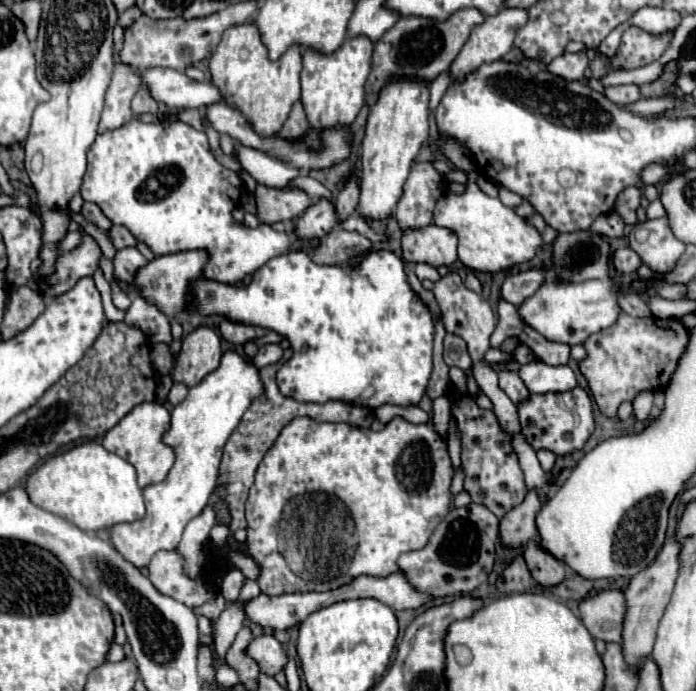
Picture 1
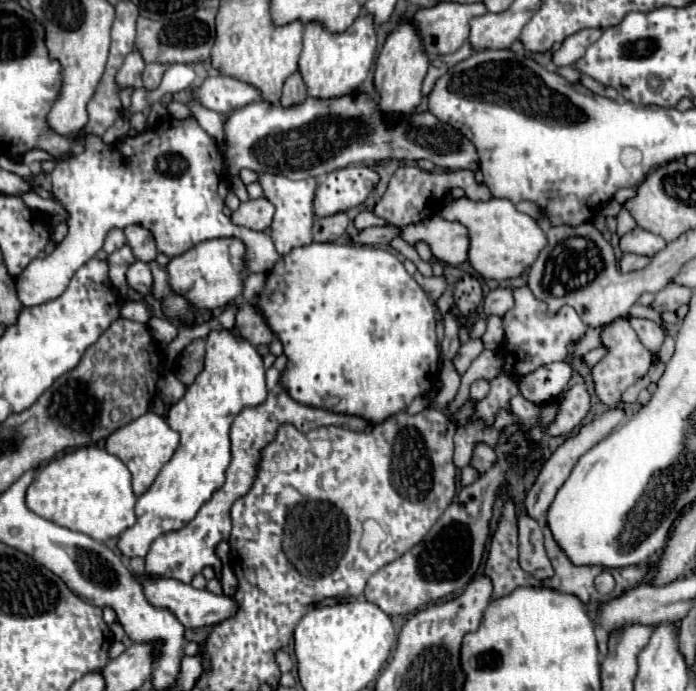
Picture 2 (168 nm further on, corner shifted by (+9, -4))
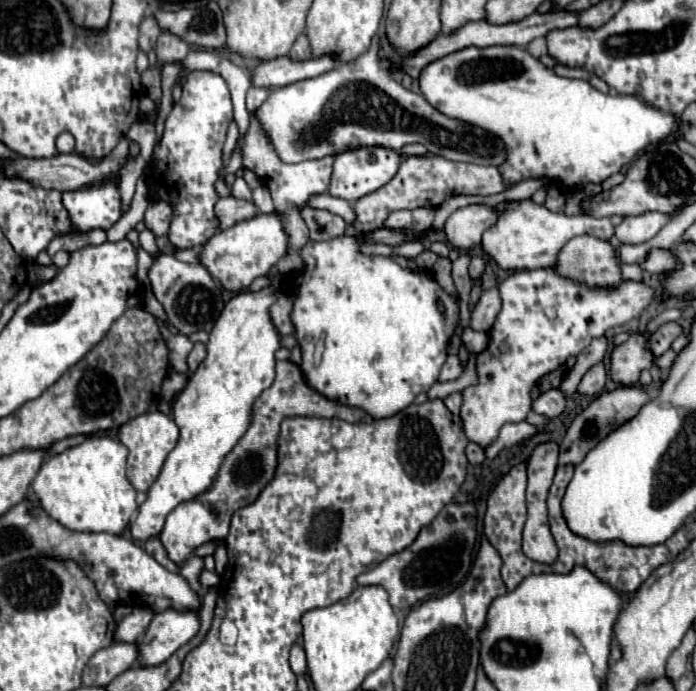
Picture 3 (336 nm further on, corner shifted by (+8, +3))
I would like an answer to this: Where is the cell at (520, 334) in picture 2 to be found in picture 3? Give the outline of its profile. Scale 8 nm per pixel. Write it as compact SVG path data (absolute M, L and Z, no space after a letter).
M555 269L515 271L499 285L499 295L503 307L489 331L487 349L477 355L477 383L461 391L465 435L479 447L487 447L485 455L489 459L497 457L501 449L529 441L539 433L539 427L529 425L525 417L531 411L531 387L547 371L565 365L569 355L577 357L591 339L605 335L611 327L637 319L657 299L651 287L637 281L623 281L619 287L587 287L563 279Z

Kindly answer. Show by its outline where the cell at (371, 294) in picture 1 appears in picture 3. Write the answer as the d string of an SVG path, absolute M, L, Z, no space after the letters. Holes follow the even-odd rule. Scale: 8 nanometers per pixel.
M349 235L321 243L309 241L301 255L307 267L293 281L297 291L291 321L297 329L297 341L303 351L301 369L309 385L333 401L365 409L375 419L391 417L411 405L419 393L427 393L439 377L447 359L447 343L459 321L457 295L443 291L425 271L403 269L389 257L361 255L357 239ZM437 299L445 303L447 315L437 311Z

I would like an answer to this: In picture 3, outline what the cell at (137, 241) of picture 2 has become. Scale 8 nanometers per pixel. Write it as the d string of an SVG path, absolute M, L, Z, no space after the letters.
M153 201L145 213L147 229L151 229L155 237L167 235L167 227L171 223L173 213L175 213L175 207L171 207L171 201Z

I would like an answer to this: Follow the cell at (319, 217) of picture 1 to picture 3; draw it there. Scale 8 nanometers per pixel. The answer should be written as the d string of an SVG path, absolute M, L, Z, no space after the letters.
M357 147L357 149L343 151L335 157L329 193L333 197L341 197L341 199L347 199L349 203L355 203L363 195L369 195L379 187L383 187L387 181L391 181L399 165L401 165L401 153L385 147Z

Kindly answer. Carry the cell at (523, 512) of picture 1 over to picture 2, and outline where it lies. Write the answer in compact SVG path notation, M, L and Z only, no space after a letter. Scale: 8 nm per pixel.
M616 408L616 410L610 410L610 412L602 414L602 416L598 416L598 418L596 418L594 422L590 422L588 426L582 426L576 436L568 438L568 440L550 456L550 460L542 466L542 470L540 470L536 482L532 484L532 488L528 490L528 494L526 494L526 498L524 498L524 510L526 510L526 514L528 514L530 518L534 518L540 526L544 524L544 520L546 520L544 514L546 514L548 506L552 504L552 500L554 500L558 488L564 484L564 480L568 478L568 474L570 474L570 470L574 468L574 464L578 462L578 458L580 458L582 454L586 454L586 452L588 452L594 444L598 444L602 438L606 438L622 420L624 420L624 412L622 412L622 410L618 410L618 408Z

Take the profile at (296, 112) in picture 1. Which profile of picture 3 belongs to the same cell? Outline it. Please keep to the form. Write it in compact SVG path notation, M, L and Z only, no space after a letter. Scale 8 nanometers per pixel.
M305 33L299 35L299 39L293 43L289 57L295 59L295 61L303 61L303 59L311 59L313 57L311 55L311 47L309 47L309 39L307 39Z

